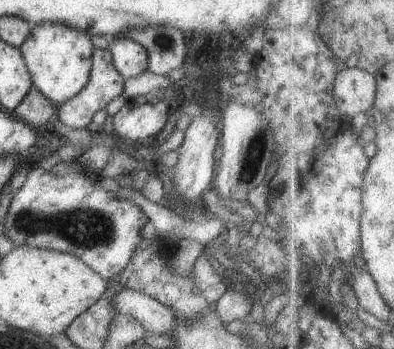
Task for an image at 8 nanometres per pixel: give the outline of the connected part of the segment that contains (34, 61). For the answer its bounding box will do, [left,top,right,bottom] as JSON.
[18,22,92,103]

